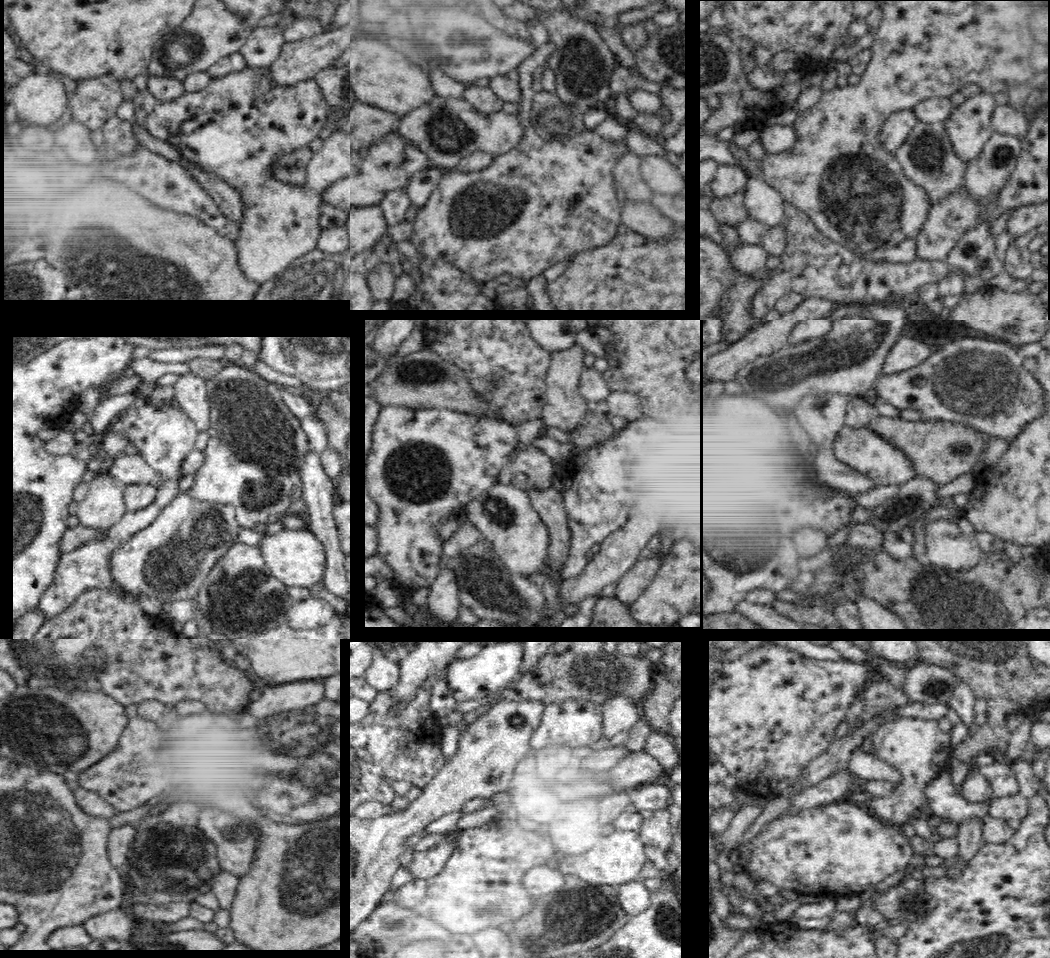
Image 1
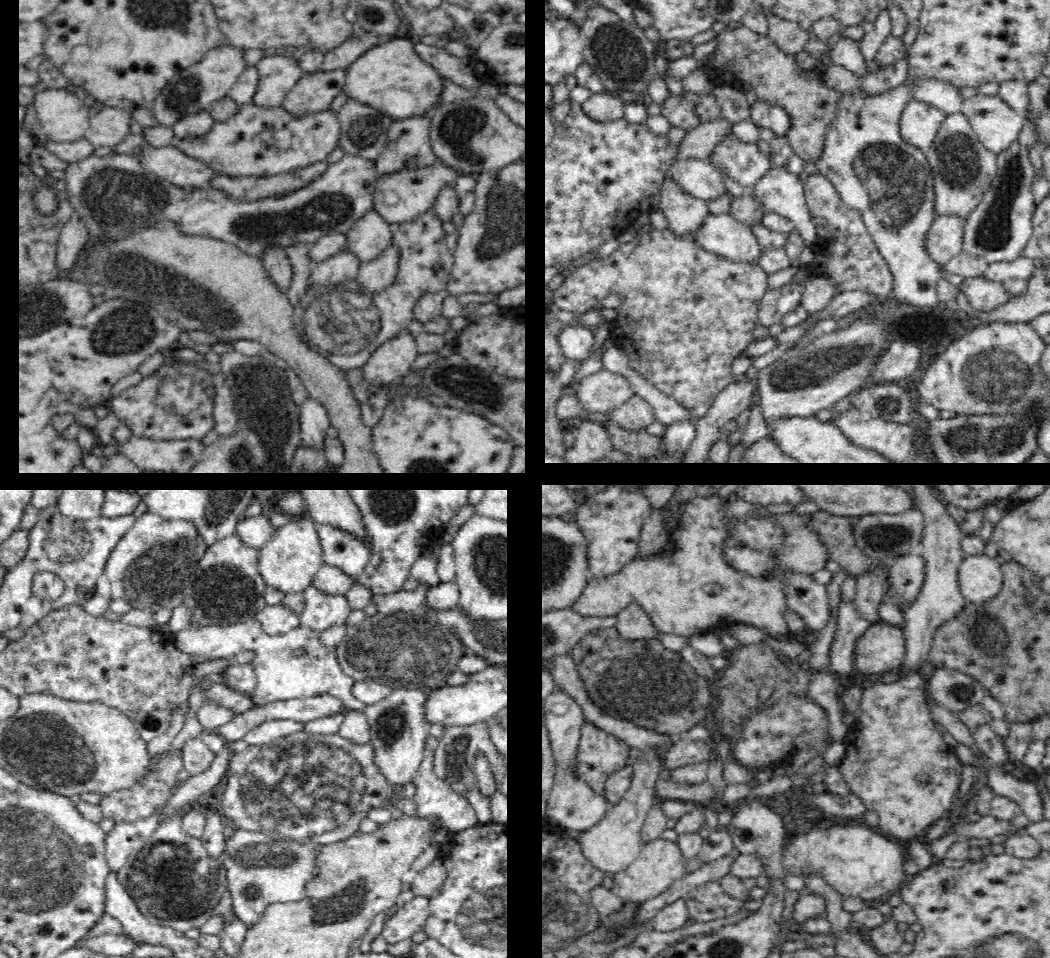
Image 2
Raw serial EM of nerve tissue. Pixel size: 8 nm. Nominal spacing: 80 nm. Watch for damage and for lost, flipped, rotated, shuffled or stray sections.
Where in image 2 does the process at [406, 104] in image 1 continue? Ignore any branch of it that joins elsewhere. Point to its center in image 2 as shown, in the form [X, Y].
[393, 79]

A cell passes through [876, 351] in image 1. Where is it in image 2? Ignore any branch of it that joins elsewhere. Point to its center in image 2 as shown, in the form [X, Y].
[809, 379]

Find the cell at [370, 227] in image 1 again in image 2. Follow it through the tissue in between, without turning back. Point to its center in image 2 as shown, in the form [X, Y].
[374, 276]

